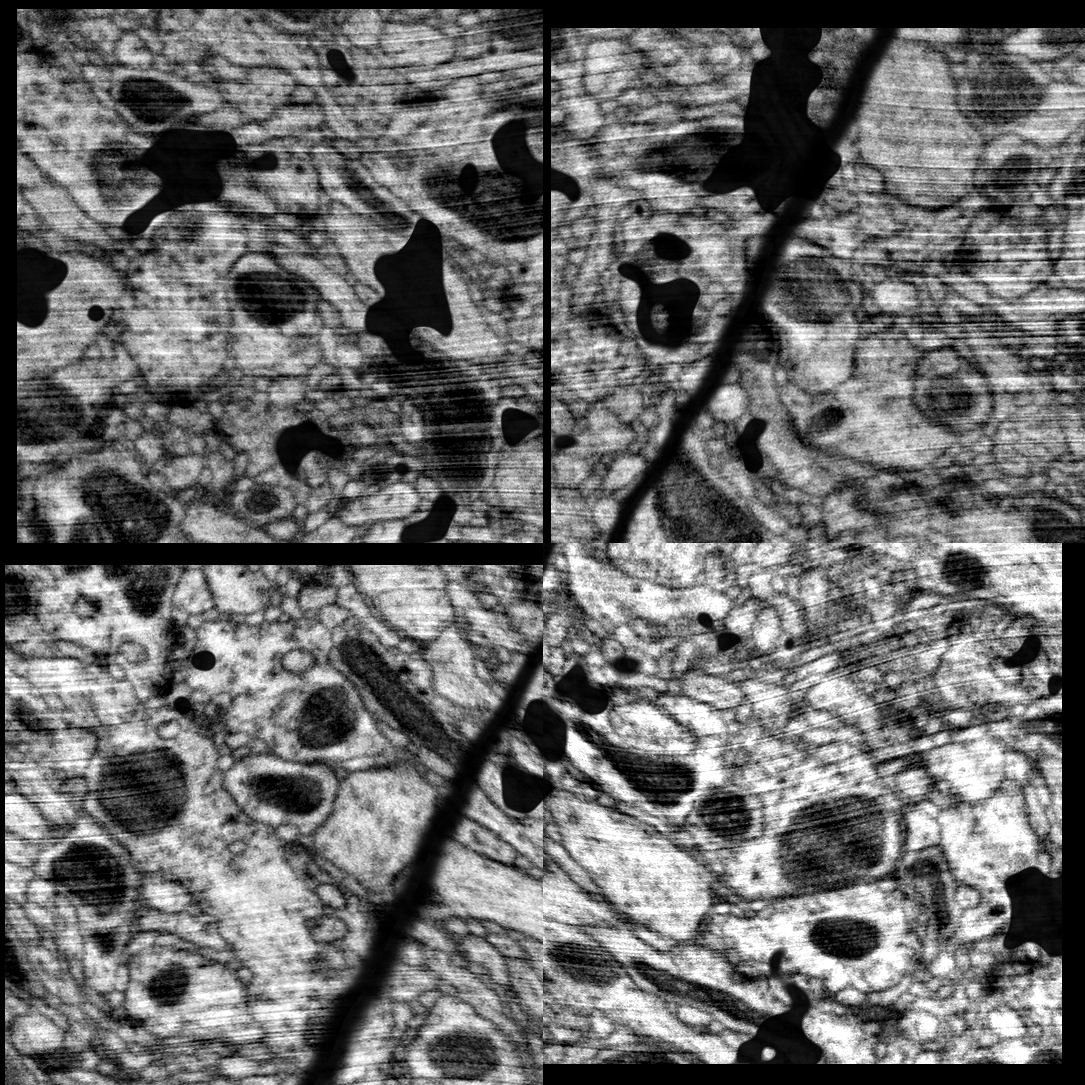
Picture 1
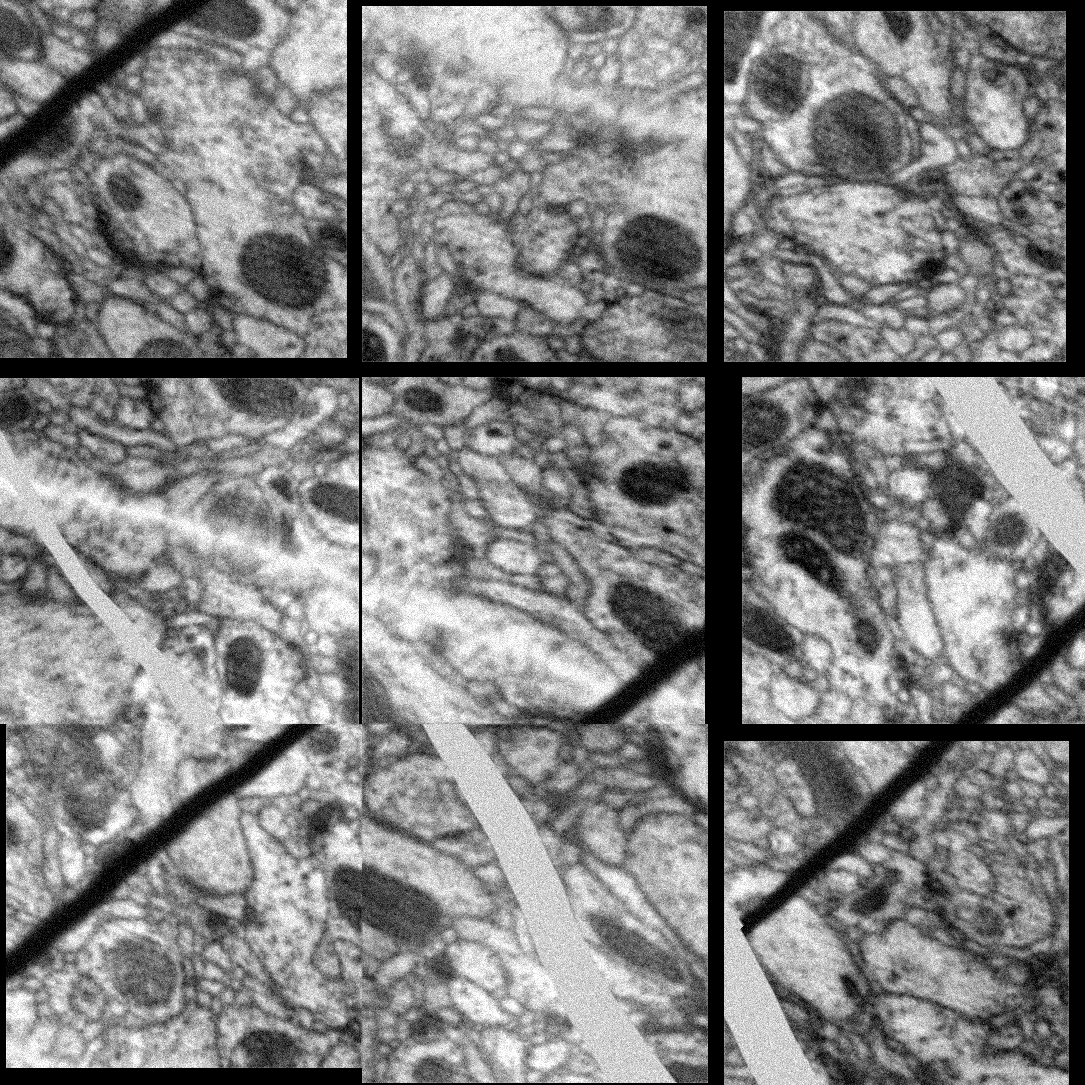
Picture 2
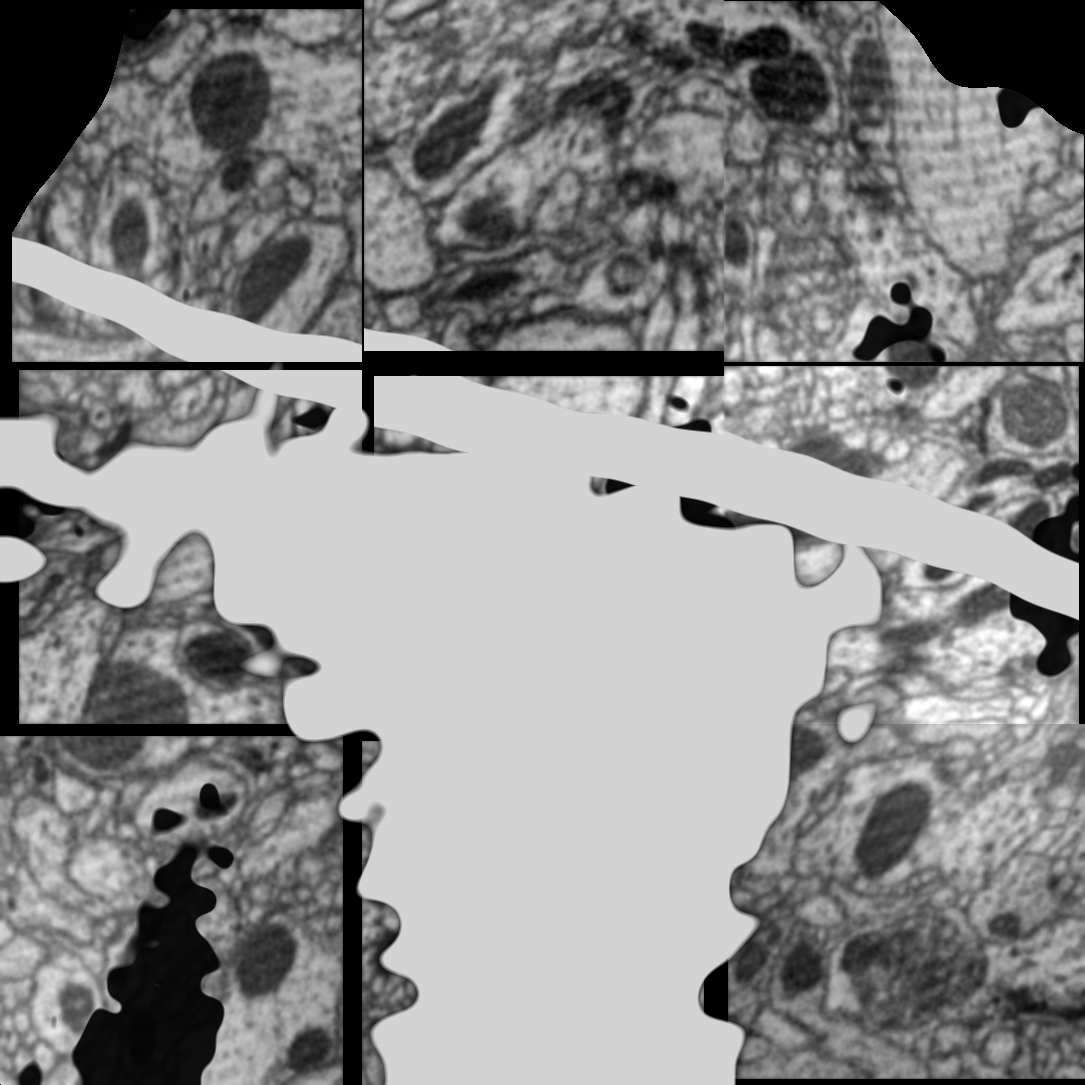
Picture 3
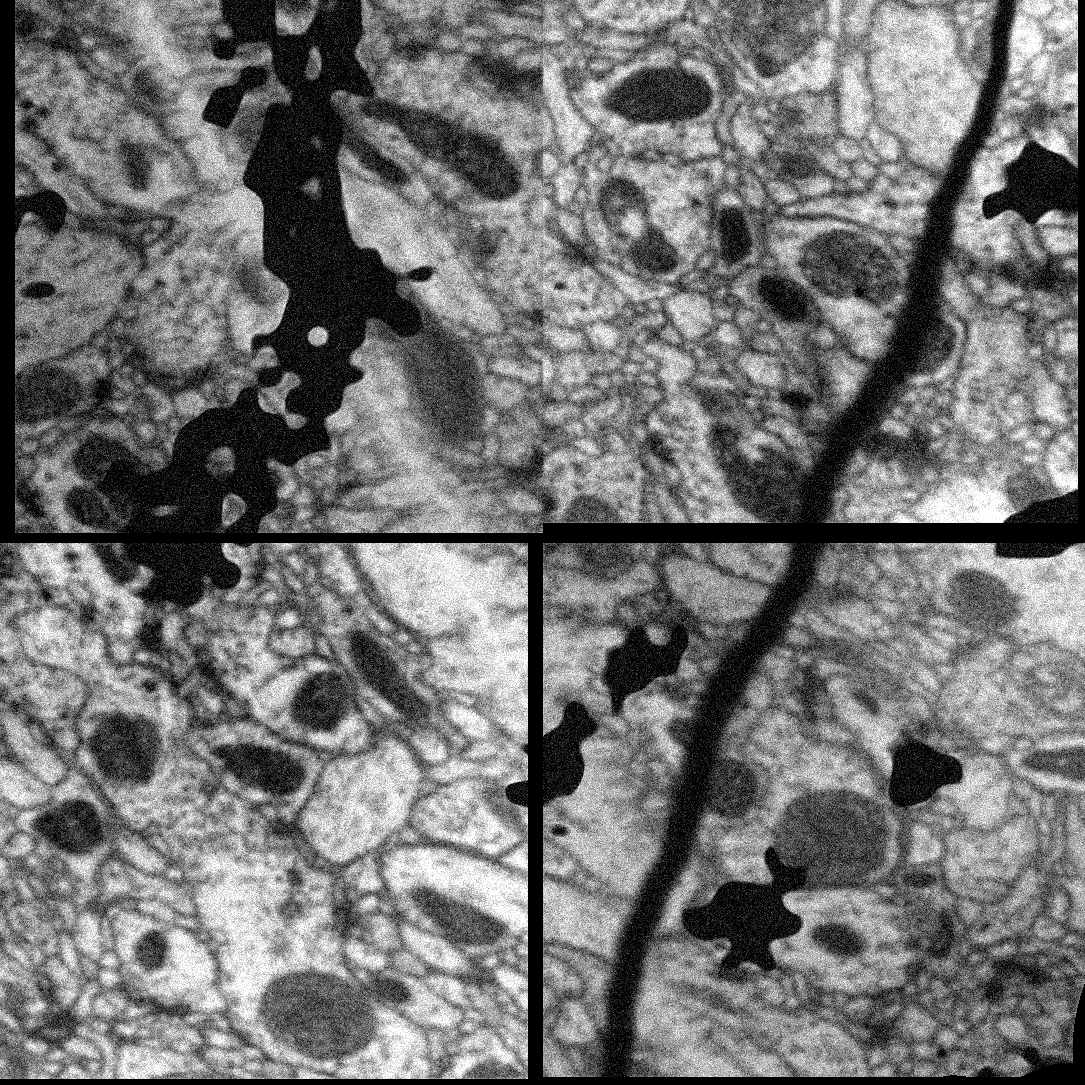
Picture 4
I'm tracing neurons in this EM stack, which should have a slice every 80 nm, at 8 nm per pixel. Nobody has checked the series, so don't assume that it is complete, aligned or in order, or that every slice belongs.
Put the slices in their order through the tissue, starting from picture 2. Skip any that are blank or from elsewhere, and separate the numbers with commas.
2, 3, 4, 1

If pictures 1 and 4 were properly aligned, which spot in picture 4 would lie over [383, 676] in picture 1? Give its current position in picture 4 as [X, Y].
[384, 666]

